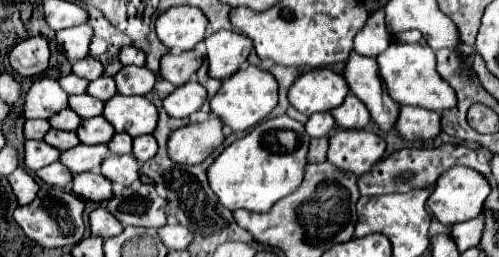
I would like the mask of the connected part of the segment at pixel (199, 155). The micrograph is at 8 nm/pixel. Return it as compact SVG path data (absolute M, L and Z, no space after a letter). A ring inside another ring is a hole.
M211 117L209 121L193 123L193 125L189 123L177 131L173 131L167 141L167 153L175 163L199 165L223 141L225 141L223 121L217 117Z

